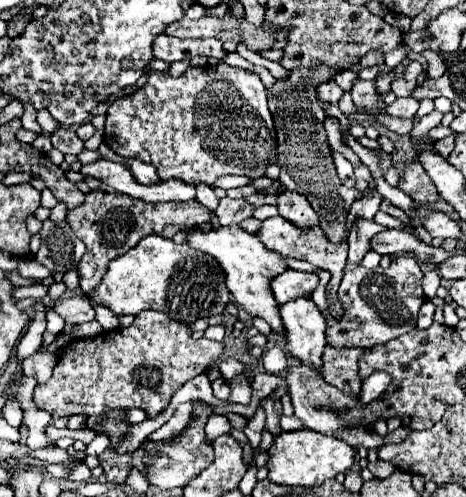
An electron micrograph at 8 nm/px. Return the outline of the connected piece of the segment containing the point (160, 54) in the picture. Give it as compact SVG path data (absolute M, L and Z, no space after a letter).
M158 36L154 40L154 56L164 62L176 62L176 60L192 60L196 56L214 56L222 58L226 52L222 48L222 42L216 38L208 40L180 40L172 36Z

